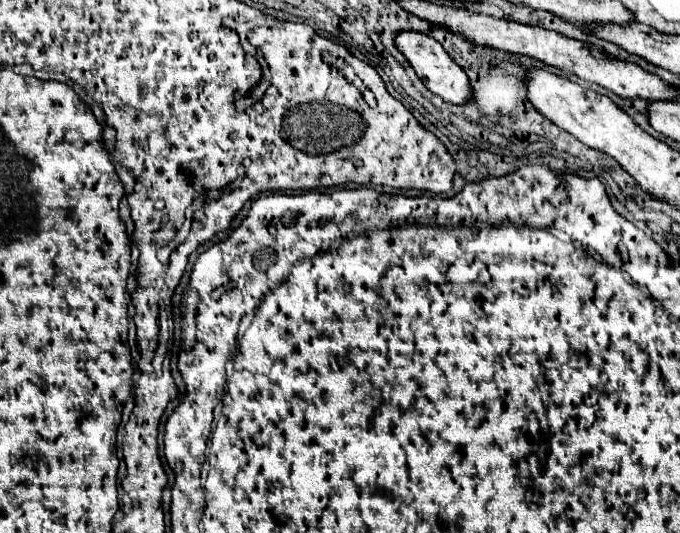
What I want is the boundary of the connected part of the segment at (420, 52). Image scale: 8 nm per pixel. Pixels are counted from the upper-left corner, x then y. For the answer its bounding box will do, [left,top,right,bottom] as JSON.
[395,31,471,105]

